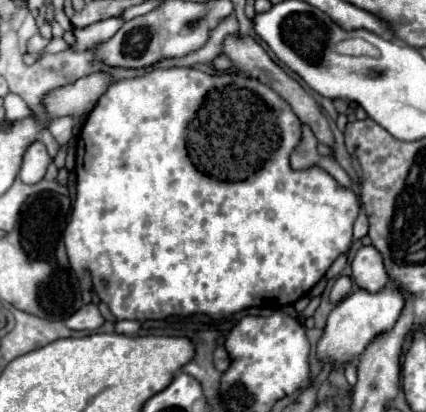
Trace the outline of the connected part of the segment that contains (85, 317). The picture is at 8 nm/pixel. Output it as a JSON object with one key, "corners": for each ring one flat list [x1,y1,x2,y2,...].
{"corners":[[96,304,82,306,76,314,66,320,66,326,72,330,98,330,104,324,104,318]]}

